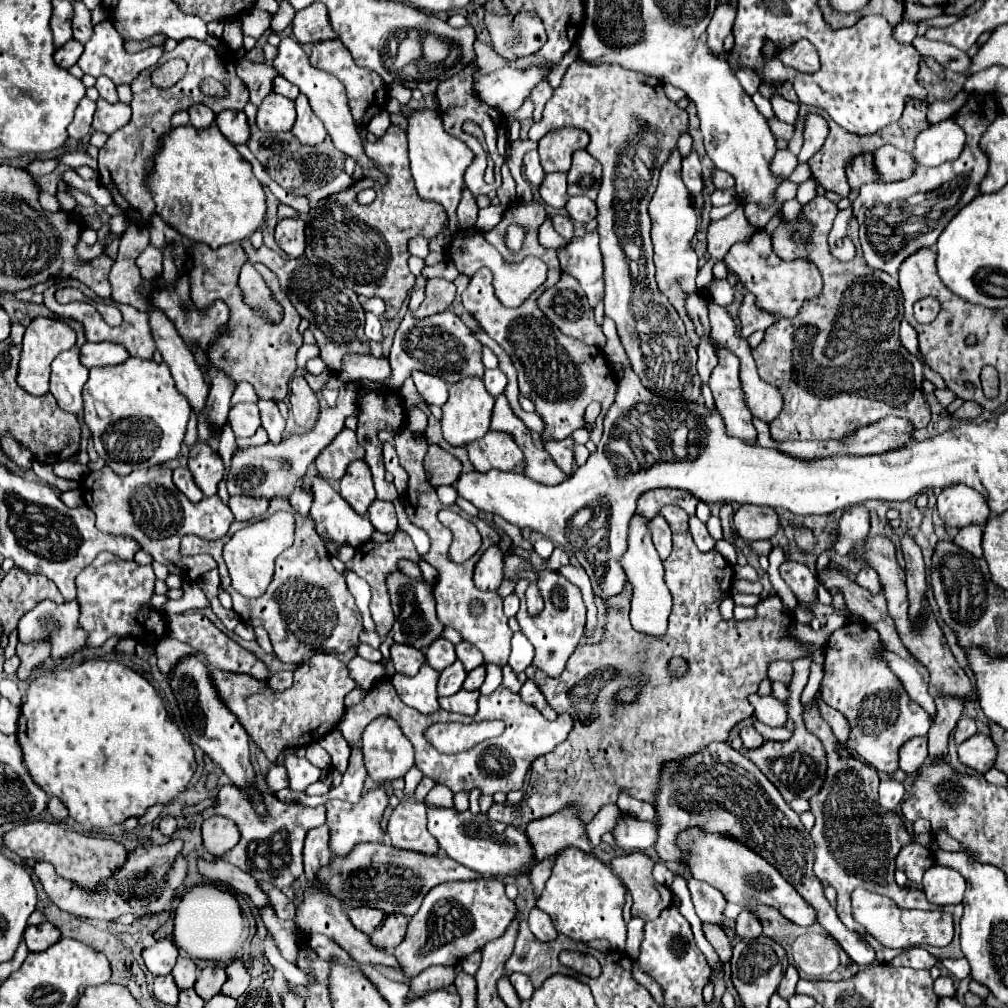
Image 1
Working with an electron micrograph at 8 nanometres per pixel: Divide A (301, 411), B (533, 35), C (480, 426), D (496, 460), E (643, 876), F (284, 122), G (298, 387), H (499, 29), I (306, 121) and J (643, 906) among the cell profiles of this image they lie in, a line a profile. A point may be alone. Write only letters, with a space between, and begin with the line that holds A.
A G
B H
C
D
E J
F
I

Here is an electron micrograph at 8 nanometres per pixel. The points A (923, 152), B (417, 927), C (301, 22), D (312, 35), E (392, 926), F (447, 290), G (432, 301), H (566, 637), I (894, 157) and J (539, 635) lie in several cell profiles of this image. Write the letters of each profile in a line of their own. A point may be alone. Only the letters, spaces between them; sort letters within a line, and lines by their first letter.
A
B
C D
E
F G
H J
I

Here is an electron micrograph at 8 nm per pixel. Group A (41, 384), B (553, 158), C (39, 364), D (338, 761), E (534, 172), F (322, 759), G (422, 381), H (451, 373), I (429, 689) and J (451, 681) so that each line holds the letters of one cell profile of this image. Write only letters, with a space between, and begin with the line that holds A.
A C
B
D
E
F
G
H
I
J

